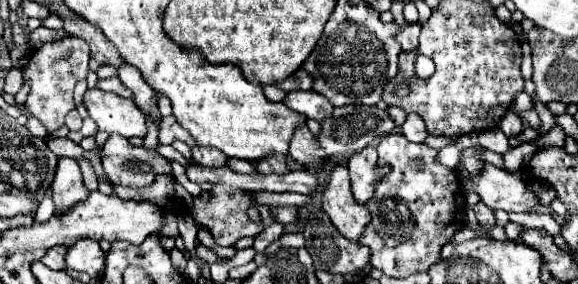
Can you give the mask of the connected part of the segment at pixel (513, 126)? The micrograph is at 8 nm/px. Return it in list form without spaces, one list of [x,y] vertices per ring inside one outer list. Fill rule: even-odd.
[[[509,111],[509,113],[501,119],[499,127],[501,127],[501,131],[503,131],[507,137],[517,137],[517,135],[521,135],[521,131],[523,131],[521,119],[519,119],[513,111]]]

